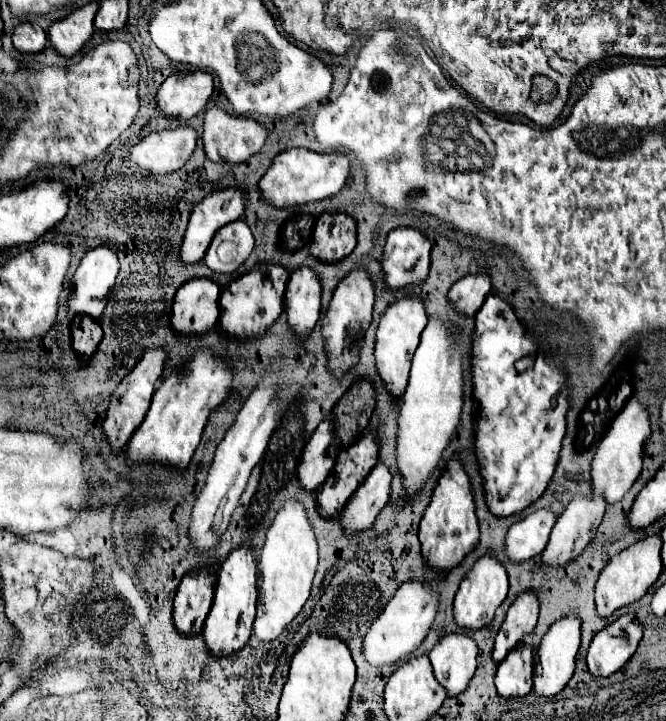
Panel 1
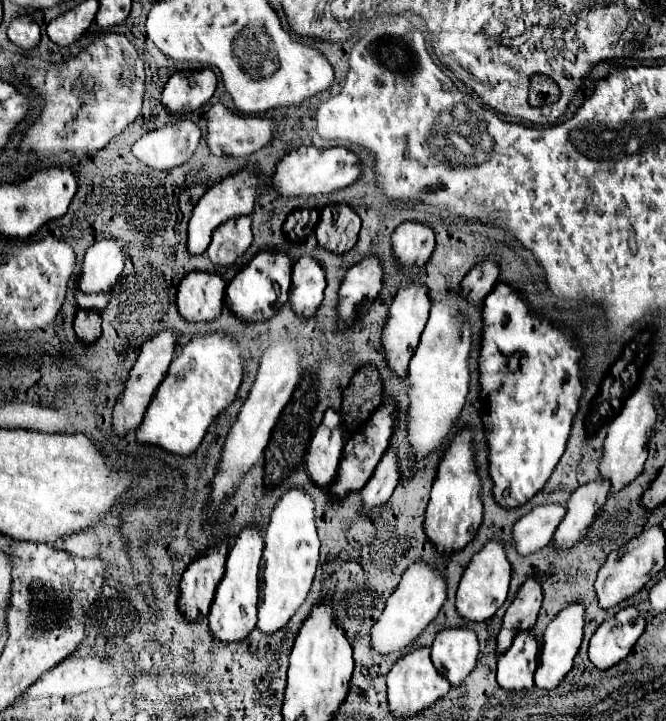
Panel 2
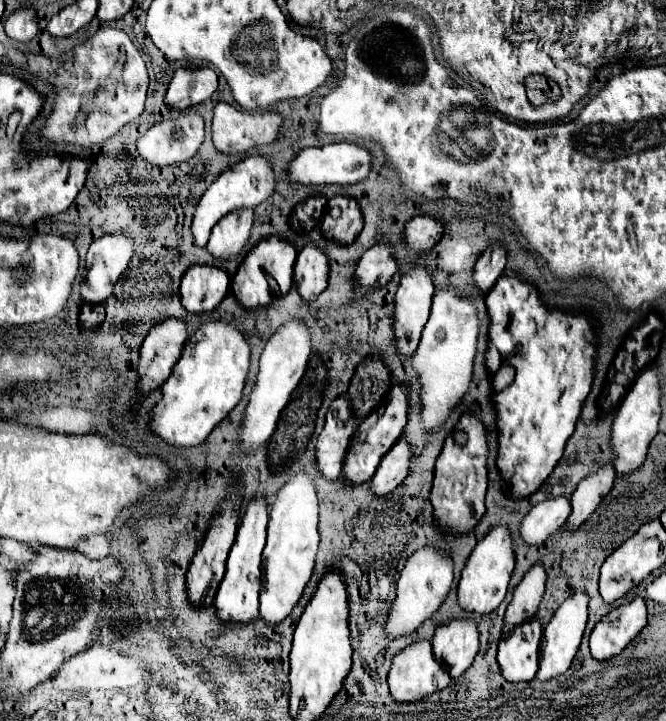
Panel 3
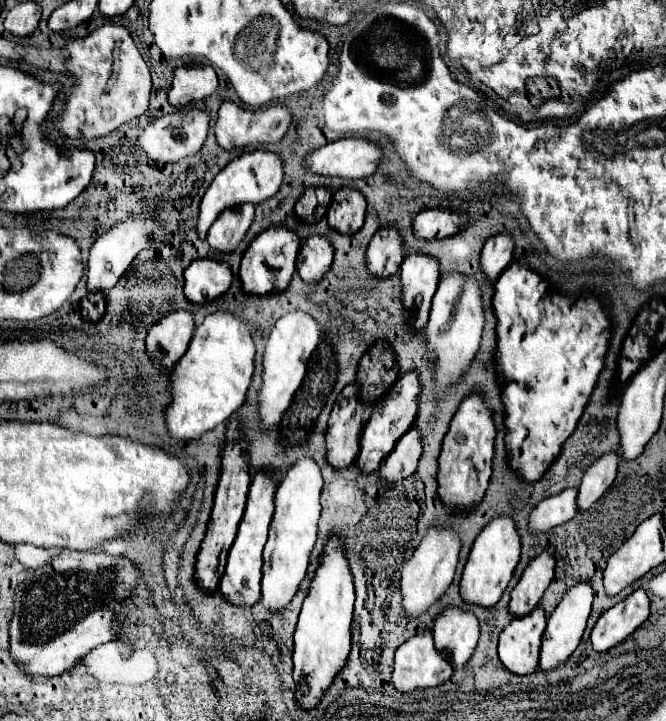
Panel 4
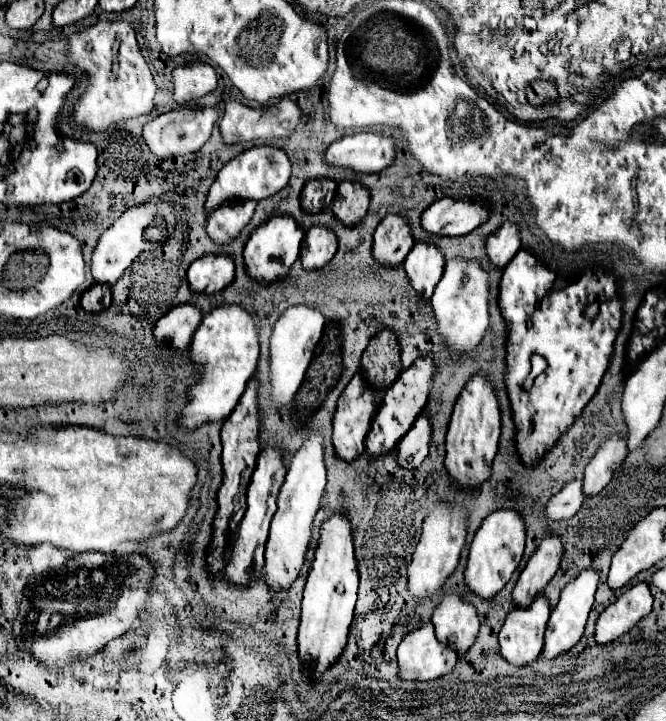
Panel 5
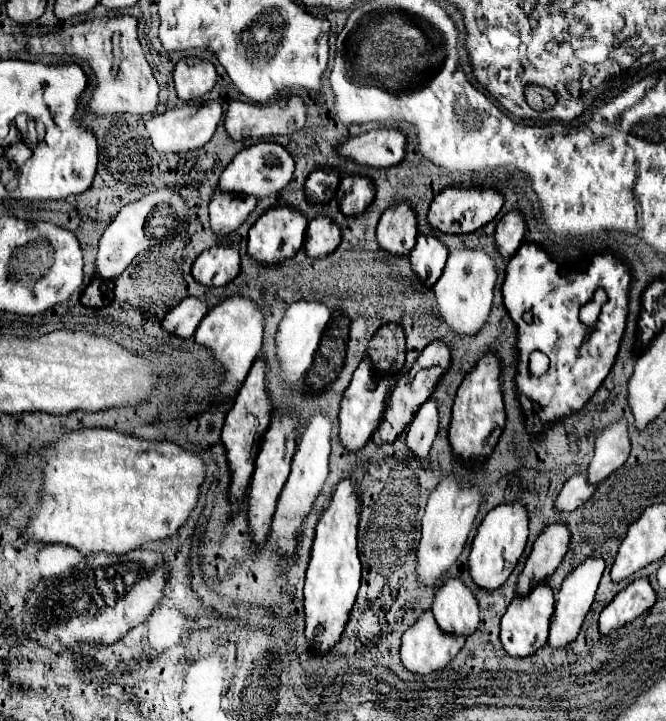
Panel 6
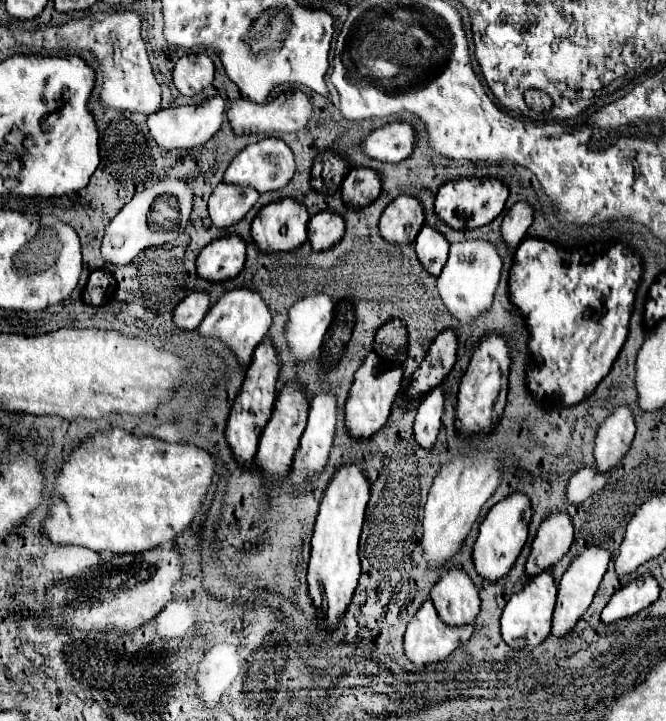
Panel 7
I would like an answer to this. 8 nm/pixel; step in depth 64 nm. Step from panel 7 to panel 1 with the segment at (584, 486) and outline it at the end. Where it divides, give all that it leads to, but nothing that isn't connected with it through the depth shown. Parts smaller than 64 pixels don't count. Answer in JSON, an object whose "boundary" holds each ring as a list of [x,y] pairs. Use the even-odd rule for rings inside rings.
{"boundary":[[[550,508],[530,512],[526,518],[510,526],[506,534],[506,554],[510,560],[522,562],[544,552],[558,514]]]}

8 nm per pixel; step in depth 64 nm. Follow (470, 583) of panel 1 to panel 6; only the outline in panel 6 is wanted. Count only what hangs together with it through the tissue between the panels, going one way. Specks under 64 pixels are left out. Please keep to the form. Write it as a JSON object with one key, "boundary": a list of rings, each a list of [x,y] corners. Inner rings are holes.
{"boundary":[[[510,502],[510,504],[500,504],[492,508],[482,520],[478,534],[472,542],[470,574],[474,582],[482,588],[498,588],[500,584],[504,584],[510,572],[516,568],[518,558],[522,556],[526,540],[528,540],[528,512],[524,504]]]}

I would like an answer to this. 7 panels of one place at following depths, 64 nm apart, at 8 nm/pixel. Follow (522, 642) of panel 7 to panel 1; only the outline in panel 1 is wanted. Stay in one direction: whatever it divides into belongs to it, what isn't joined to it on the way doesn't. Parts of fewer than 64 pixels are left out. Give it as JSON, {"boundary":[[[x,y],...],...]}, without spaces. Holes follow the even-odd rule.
{"boundary":[[[518,644],[508,656],[498,664],[496,688],[504,698],[524,696],[532,690],[534,676],[534,648],[530,644]]]}

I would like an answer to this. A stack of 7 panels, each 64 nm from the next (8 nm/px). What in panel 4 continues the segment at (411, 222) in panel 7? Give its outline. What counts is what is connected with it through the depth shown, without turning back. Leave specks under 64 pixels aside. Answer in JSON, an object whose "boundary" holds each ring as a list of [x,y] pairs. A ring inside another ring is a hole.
{"boundary":[[[394,226],[380,228],[366,252],[366,262],[370,268],[374,268],[376,276],[390,276],[394,274],[404,260],[404,242],[400,236],[400,230]]]}

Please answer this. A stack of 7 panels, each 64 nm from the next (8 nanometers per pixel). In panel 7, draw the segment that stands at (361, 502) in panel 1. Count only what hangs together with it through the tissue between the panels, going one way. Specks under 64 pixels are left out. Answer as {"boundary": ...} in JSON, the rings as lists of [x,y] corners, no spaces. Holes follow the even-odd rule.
{"boundary":[[[436,386],[428,392],[428,396],[420,402],[416,424],[414,424],[414,436],[420,446],[430,448],[438,436],[440,430],[440,418],[444,414],[444,388]]]}

